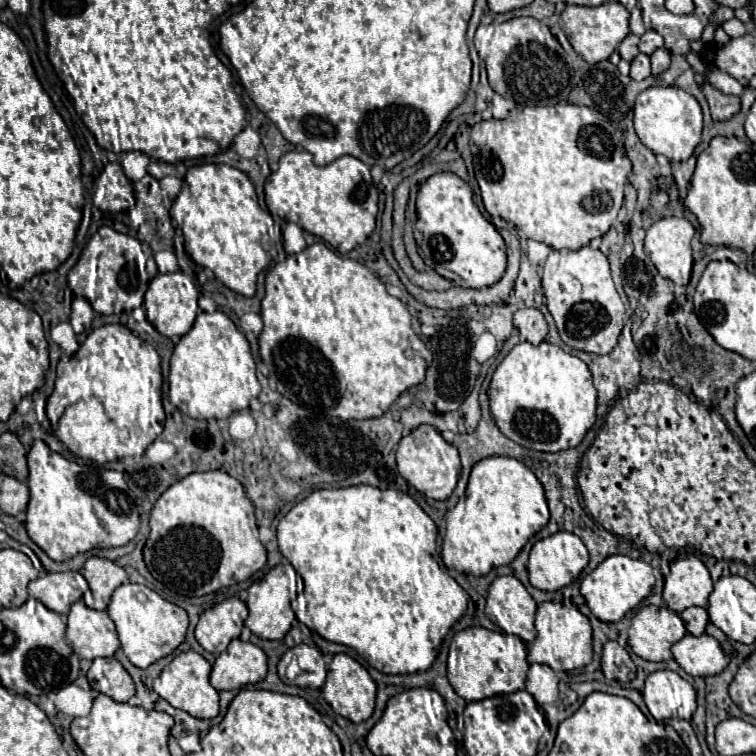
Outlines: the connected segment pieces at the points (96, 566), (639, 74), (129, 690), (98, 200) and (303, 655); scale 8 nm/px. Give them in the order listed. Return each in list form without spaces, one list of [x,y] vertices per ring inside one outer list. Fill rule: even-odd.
[[[90,557],[82,567],[82,575],[89,585],[83,601],[87,607],[98,611],[104,611],[110,603],[114,589],[128,581],[128,575],[120,565],[102,557]]]
[[[638,53],[636,59],[632,59],[632,67],[630,67],[630,77],[636,81],[642,81],[650,75],[650,57],[644,53]]]
[[[114,657],[94,659],[86,677],[88,677],[92,689],[96,689],[120,703],[128,701],[136,693],[136,685],[132,683],[132,677],[128,675],[128,671],[124,671],[122,663]]]
[[[108,163],[103,169],[94,191],[94,205],[100,211],[126,211],[136,205],[134,185],[132,181],[120,171],[120,163]]]
[[[296,645],[292,649],[288,649],[280,663],[278,663],[278,675],[284,683],[288,683],[288,677],[286,677],[286,667],[290,665],[292,657],[298,659],[298,665],[302,667],[302,671],[308,671],[308,673],[314,673],[314,688],[321,688],[326,680],[327,665],[322,659],[322,653],[316,649],[316,647],[308,647],[308,645]]]

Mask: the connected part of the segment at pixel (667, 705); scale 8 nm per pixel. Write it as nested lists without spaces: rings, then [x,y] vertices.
[[[656,671],[656,673],[650,673],[646,677],[646,687],[642,691],[642,697],[644,697],[644,703],[646,703],[648,711],[652,713],[652,717],[656,721],[670,719],[670,717],[690,719],[692,713],[696,711],[696,691],[694,691],[694,687],[688,681],[684,681],[674,671]]]

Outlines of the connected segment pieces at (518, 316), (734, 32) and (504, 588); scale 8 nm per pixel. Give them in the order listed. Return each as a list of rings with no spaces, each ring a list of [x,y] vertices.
[[[520,309],[514,313],[514,327],[520,331],[520,335],[532,343],[540,345],[548,335],[548,323],[544,315],[538,309]]]
[[[735,17],[729,21],[726,21],[722,25],[722,29],[727,33],[730,38],[738,38],[747,33],[744,24]]]
[[[504,575],[492,581],[486,597],[486,615],[504,633],[518,635],[528,643],[534,641],[534,613],[536,601],[516,577]]]

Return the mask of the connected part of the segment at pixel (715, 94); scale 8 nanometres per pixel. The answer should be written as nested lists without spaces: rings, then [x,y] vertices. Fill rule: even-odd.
[[[704,81],[700,85],[700,89],[702,89],[702,93],[710,105],[710,113],[712,113],[714,121],[728,121],[740,111],[740,99],[738,97],[726,95],[726,93],[714,89],[708,81]]]

